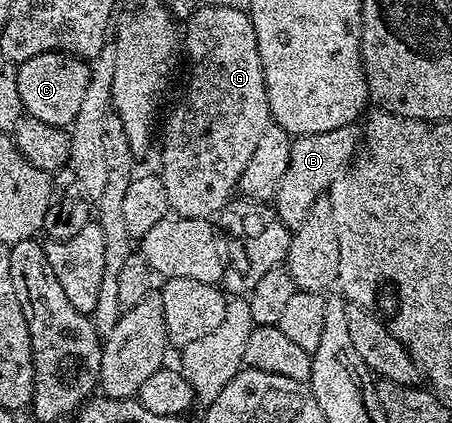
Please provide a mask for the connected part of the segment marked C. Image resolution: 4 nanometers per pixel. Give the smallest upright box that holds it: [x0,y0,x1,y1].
[17,50,90,128]

